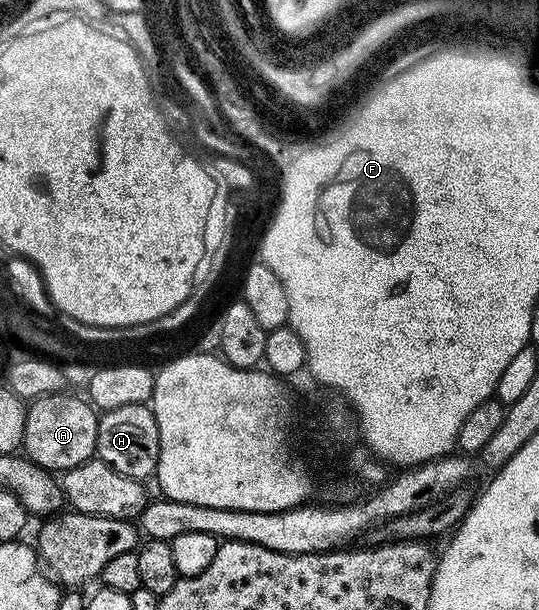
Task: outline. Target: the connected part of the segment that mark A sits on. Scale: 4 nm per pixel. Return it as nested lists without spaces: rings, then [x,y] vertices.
[[[59,391],[52,396],[39,396],[25,409],[24,455],[49,474],[63,474],[92,460],[97,450],[98,409],[88,399],[65,395]]]

